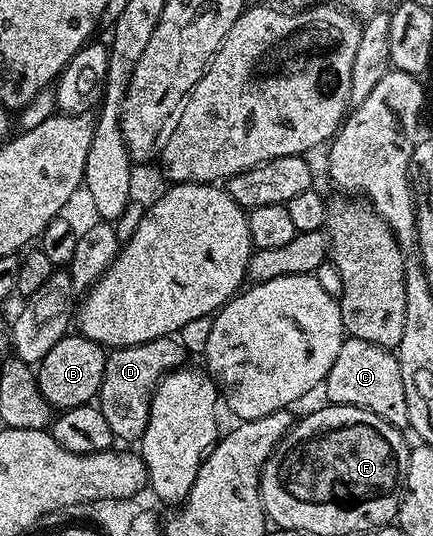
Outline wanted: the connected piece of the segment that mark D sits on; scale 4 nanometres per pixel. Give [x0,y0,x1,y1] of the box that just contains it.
[97,336,187,440]

